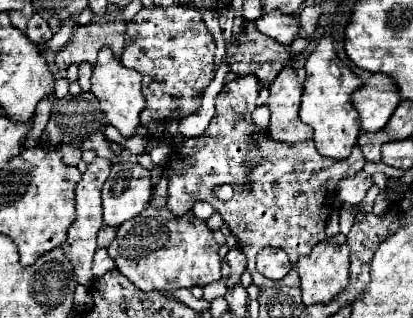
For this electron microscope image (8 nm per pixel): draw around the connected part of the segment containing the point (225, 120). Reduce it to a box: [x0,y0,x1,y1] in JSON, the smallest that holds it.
[166,75,364,289]

